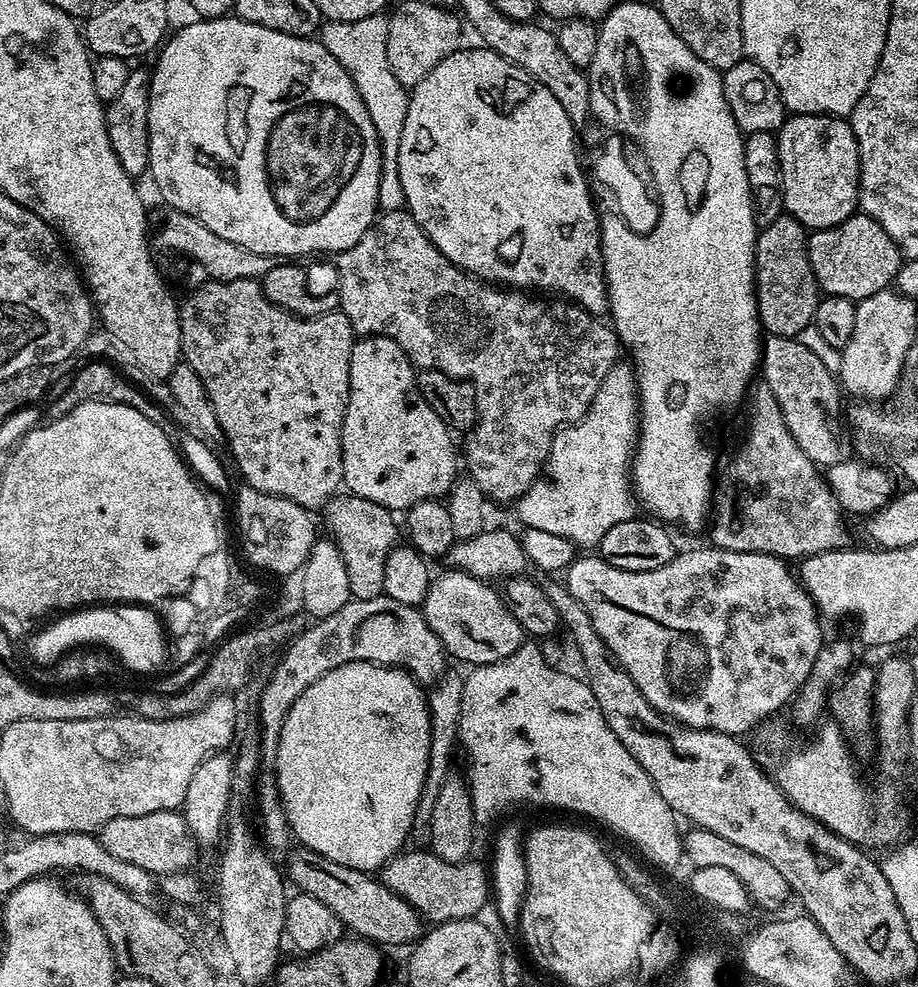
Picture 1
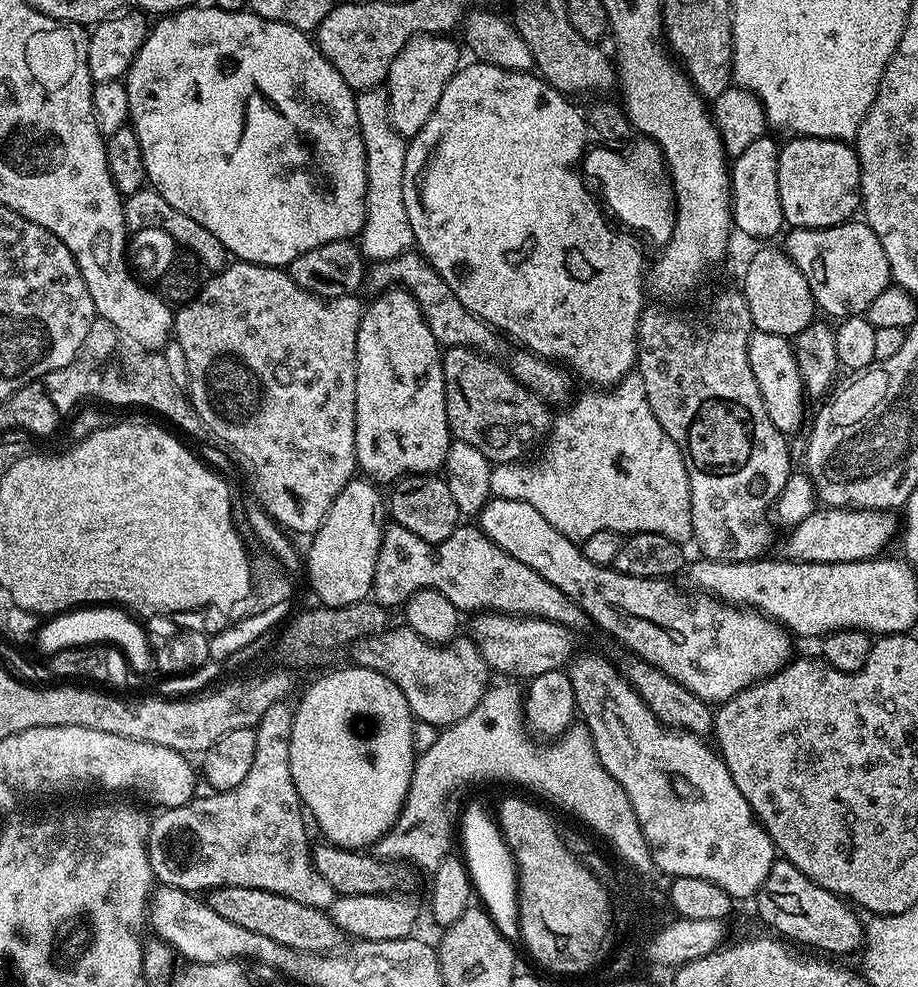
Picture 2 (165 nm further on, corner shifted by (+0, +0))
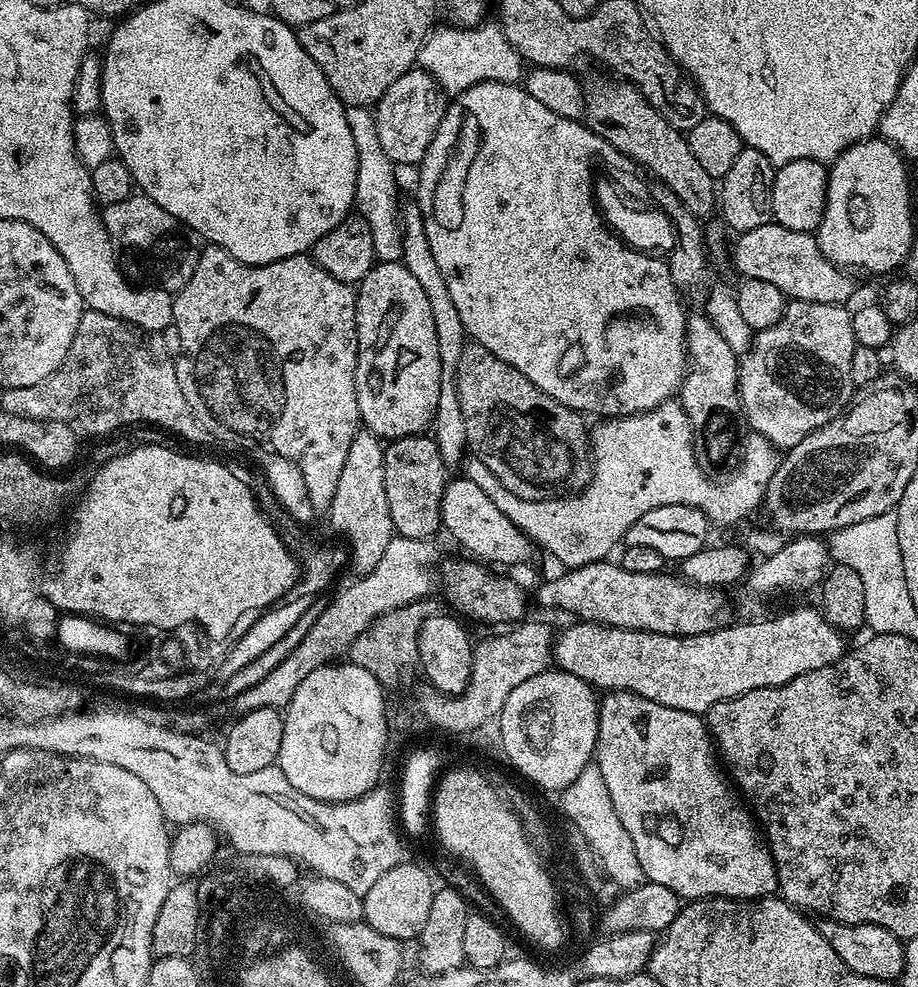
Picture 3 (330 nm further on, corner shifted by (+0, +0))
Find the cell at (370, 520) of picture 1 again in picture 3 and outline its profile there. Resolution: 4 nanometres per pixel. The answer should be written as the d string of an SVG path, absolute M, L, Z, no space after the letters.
M464 558L461 564L456 564L453 568L446 569L445 572L442 572L442 584L444 580L445 596L443 596L443 599L445 601L448 599L457 608L455 611L461 617L469 616L470 619L481 620L484 624L512 626L517 622L523 621L529 615L529 593L527 596L510 577L495 576L494 573L487 572L487 570L492 571L485 567L483 563L477 562L472 558Z

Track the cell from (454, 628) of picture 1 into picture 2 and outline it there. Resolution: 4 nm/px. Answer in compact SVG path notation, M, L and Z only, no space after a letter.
M481 612L473 615L472 632L470 638L478 646L482 658L488 663L489 669L493 673L501 672L501 677L517 676L521 682L527 682L538 678L538 674L546 674L563 669L574 655L572 649L573 629L563 628L561 624L555 624L549 620L538 620L534 616L507 616L501 612Z

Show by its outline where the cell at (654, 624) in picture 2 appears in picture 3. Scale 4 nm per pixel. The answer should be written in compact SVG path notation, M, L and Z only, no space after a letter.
M467 478L449 479L445 483L440 522L443 531L448 531L468 551L465 553L469 557L489 565L524 564L531 558L532 552L534 553L532 539L522 530L518 530L518 526L514 526L514 522L510 522L510 518L506 518L498 510L498 506L494 506L494 502L490 502L490 498L482 494L481 488L474 486L474 482Z

